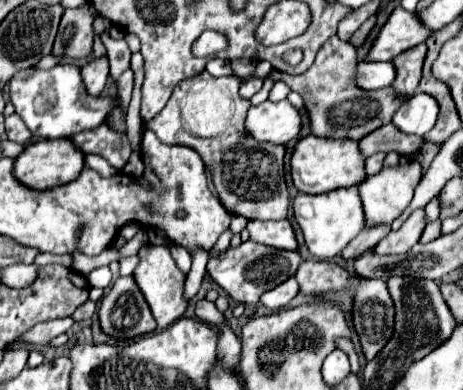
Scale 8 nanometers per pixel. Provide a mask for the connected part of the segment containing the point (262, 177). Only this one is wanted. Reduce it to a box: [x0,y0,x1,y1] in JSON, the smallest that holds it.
[144,70,290,220]

